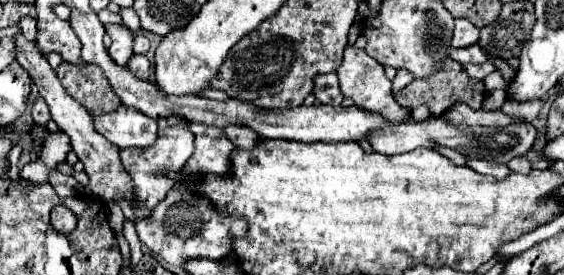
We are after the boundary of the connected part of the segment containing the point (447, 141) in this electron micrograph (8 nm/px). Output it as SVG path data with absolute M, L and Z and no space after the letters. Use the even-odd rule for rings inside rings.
M431 117L421 123L397 123L387 125L383 129L377 129L367 135L367 141L371 143L373 151L379 151L383 155L395 155L395 153L407 153L417 147L435 149L435 147L451 147L459 151L465 157L473 159L487 159L495 163L509 163L513 157L525 155L535 141L535 127L519 121L513 125L507 125L505 129L485 129L485 127L469 127L469 125L453 125L443 117Z

